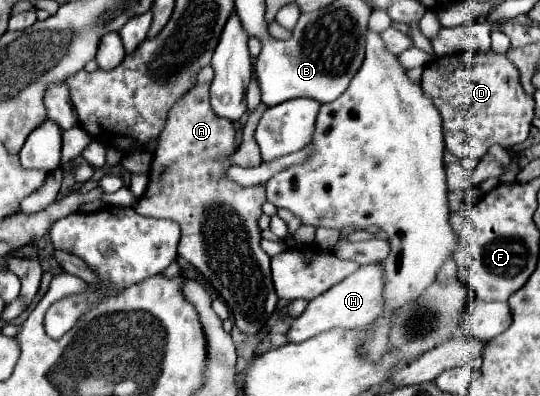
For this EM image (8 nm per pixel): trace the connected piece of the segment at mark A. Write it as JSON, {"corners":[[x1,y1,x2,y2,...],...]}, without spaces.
{"corners":[[194,87,184,97,180,97,166,115,166,125,160,133,158,149,154,151,154,161,150,169,150,183,146,193,136,203,136,211,146,217,170,219,180,225,182,237,178,245,178,255,190,261,210,283,218,289,218,293,228,303,234,325,254,335,262,329,266,319,276,307,278,295,274,291,274,283,270,277,270,257,260,247,260,229,258,217,262,215,262,203,266,201,264,185,240,187,224,177,224,171,230,167,226,155,236,151,236,131,232,121,218,117,208,101,208,87]]}

